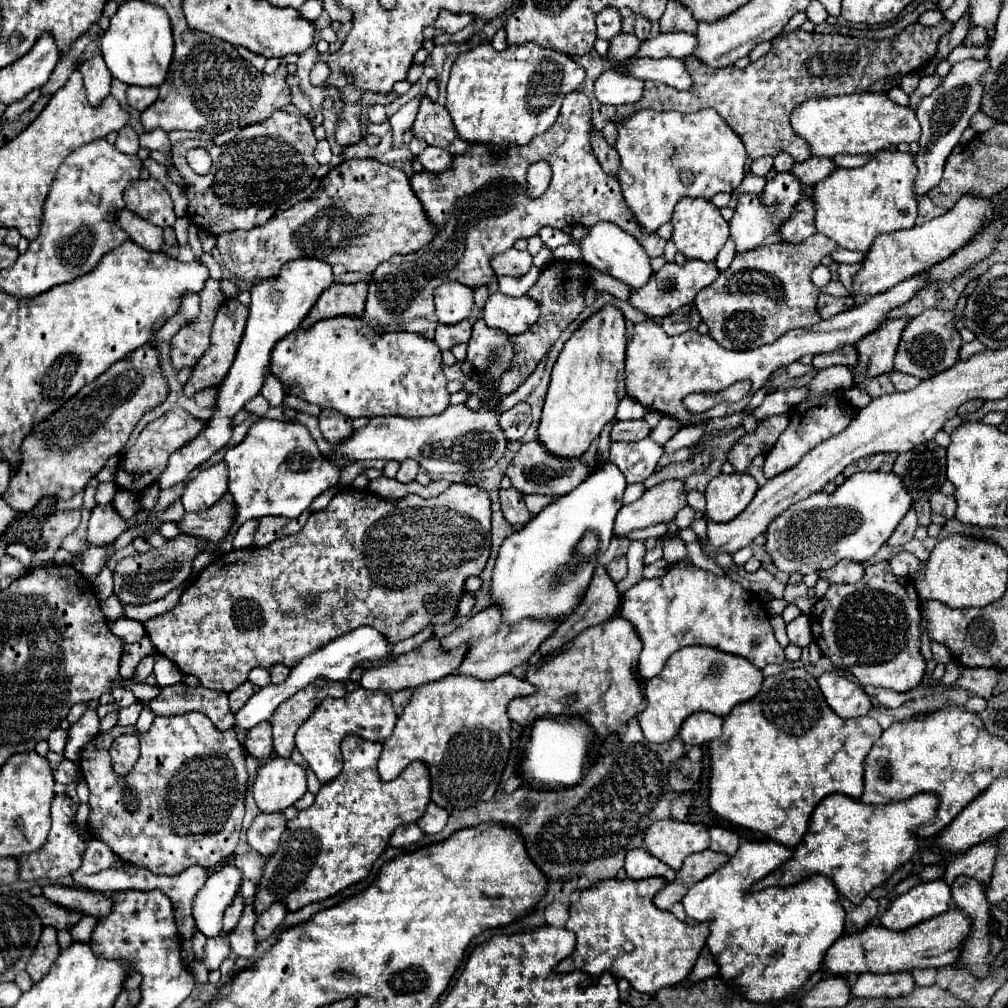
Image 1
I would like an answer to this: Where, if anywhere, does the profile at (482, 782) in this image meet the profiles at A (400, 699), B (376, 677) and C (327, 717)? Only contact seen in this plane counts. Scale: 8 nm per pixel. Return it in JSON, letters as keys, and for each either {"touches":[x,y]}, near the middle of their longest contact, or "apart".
{"A":{"touches":[407,703]},"B":{"touches":[434,681]},"C":{"touches":[392,731]}}

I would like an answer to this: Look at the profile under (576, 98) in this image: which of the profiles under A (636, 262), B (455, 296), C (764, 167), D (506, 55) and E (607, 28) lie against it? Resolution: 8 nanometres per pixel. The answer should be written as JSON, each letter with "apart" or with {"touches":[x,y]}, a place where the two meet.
{"A":{"touches":[626,232]},"B":{"touches":[439,285]},"C":"apart","D":{"touches":[533,138]},"E":"apart"}

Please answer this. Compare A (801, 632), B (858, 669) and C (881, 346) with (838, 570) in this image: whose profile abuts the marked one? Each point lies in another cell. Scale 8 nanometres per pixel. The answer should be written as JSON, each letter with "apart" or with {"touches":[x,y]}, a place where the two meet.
{"A":"apart","B":{"touches":[853,582]},"C":"apart"}

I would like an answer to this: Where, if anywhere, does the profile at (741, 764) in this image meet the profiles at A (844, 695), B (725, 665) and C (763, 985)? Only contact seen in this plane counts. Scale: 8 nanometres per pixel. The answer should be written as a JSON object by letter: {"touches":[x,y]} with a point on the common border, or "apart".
{"A":{"touches":[831,707]},"B":{"touches":[747,700]},"C":{"touches":[780,843]}}

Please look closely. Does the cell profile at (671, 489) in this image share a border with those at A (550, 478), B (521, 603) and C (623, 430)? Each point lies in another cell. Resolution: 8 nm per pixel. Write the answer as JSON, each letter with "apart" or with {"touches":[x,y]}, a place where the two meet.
{"A":"apart","B":{"touches":[614,520]},"C":"apart"}

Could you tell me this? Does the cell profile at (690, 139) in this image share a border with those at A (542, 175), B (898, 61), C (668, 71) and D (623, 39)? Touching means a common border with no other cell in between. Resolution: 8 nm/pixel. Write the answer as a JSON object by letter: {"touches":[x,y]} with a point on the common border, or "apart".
{"A":"apart","B":{"touches":[693,112]},"C":"apart","D":"apart"}

